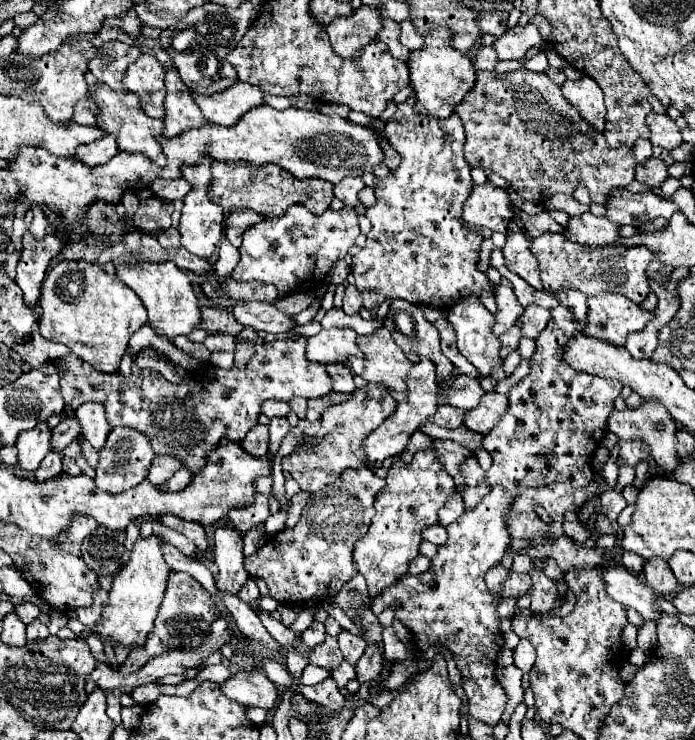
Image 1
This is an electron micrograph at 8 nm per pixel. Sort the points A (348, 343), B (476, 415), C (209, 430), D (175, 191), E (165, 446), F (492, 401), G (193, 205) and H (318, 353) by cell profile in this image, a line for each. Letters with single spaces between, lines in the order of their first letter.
A H
B F
C E
D
G

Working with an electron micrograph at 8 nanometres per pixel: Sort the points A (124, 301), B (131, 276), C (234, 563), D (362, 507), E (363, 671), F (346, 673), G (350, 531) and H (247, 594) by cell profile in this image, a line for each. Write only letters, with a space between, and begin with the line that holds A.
A
B
C
D G
E
F
H

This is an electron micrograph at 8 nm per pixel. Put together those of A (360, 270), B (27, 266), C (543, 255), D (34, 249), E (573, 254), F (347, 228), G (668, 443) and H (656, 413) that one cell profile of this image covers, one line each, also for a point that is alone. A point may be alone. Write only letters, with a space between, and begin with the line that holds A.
A
B D
C E
F
G H

